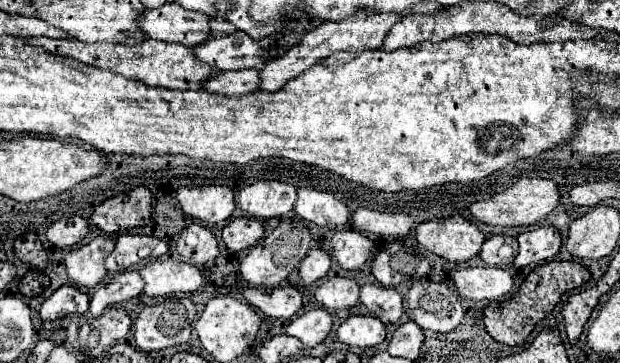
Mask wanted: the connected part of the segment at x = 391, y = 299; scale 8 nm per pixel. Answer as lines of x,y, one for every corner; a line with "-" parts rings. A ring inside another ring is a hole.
364,285
360,291
360,301
384,323
394,323
404,313
402,295
392,287

